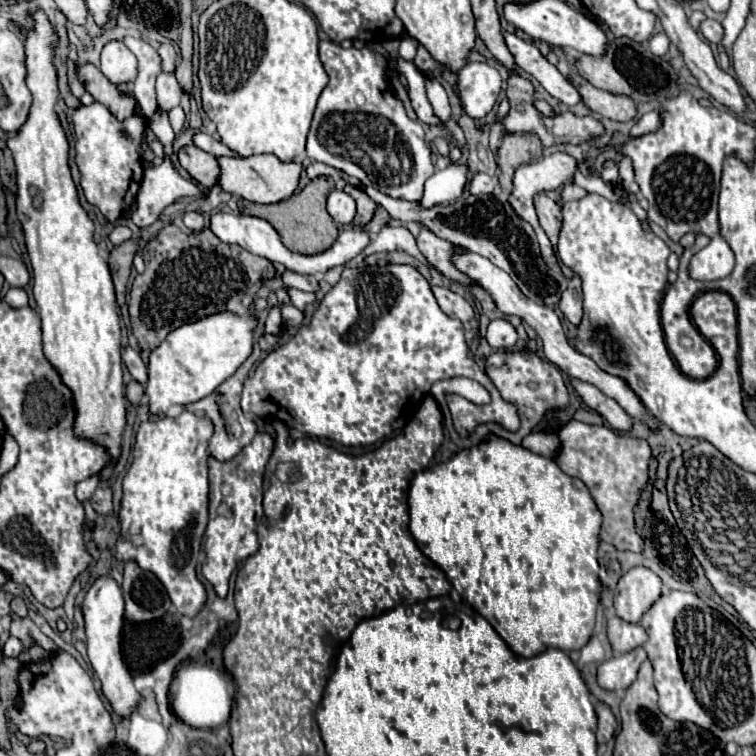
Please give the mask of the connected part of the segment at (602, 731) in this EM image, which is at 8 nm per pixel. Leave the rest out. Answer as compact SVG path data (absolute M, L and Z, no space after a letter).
M596 704L596 716L598 716L598 730L596 730L596 738L598 738L598 744L606 744L608 740L614 738L614 732L616 732L616 718L614 714L610 712L608 706L604 704Z

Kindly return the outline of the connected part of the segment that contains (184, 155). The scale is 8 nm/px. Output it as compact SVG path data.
M184 146L178 152L182 168L202 186L212 188L220 180L220 164L218 158L212 154L206 154L204 150L196 146Z

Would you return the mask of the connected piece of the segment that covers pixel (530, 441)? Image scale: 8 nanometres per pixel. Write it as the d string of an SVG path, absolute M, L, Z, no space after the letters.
M538 428L522 440L522 446L530 448L532 452L536 452L540 456L550 456L552 458L560 450L560 440L558 440L556 432L548 432L544 428Z

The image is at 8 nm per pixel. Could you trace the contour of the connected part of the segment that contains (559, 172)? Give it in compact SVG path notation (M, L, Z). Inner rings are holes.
M552 152L544 158L540 158L538 162L534 164L528 164L528 166L520 166L514 174L514 192L510 196L510 204L514 206L516 214L520 218L524 218L526 222L530 222L536 230L536 236L538 236L538 242L540 242L540 250L542 250L542 256L548 258L550 254L554 254L552 250L552 244L546 236L546 232L540 228L538 216L536 216L536 206L534 206L534 196L540 194L540 192L550 192L550 190L558 190L566 184L574 184L574 172L578 170L578 160L566 152Z

